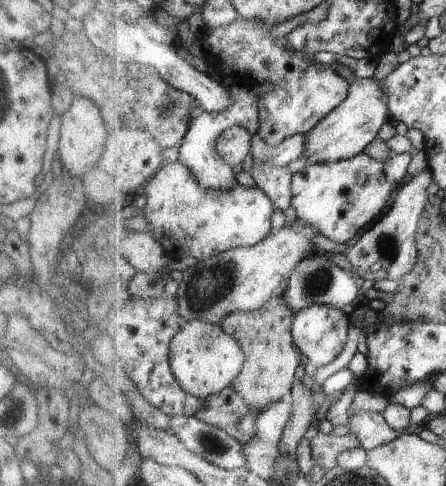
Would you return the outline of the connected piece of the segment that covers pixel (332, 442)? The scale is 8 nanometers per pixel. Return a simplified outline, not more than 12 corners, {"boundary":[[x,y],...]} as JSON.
{"boundary":[[318,433],[310,439],[313,463],[329,470],[346,450],[361,447],[355,434]]}

